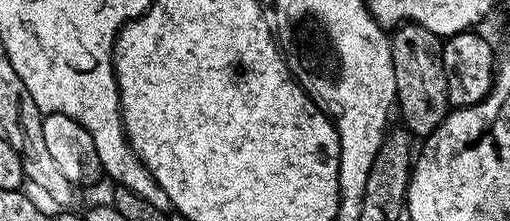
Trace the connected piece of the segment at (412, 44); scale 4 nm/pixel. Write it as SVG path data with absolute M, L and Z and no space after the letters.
M400 24L390 33L393 74L395 75L395 99L397 112L403 115L402 127L412 137L425 138L441 126L447 116L447 83L443 65L443 40L420 24Z

